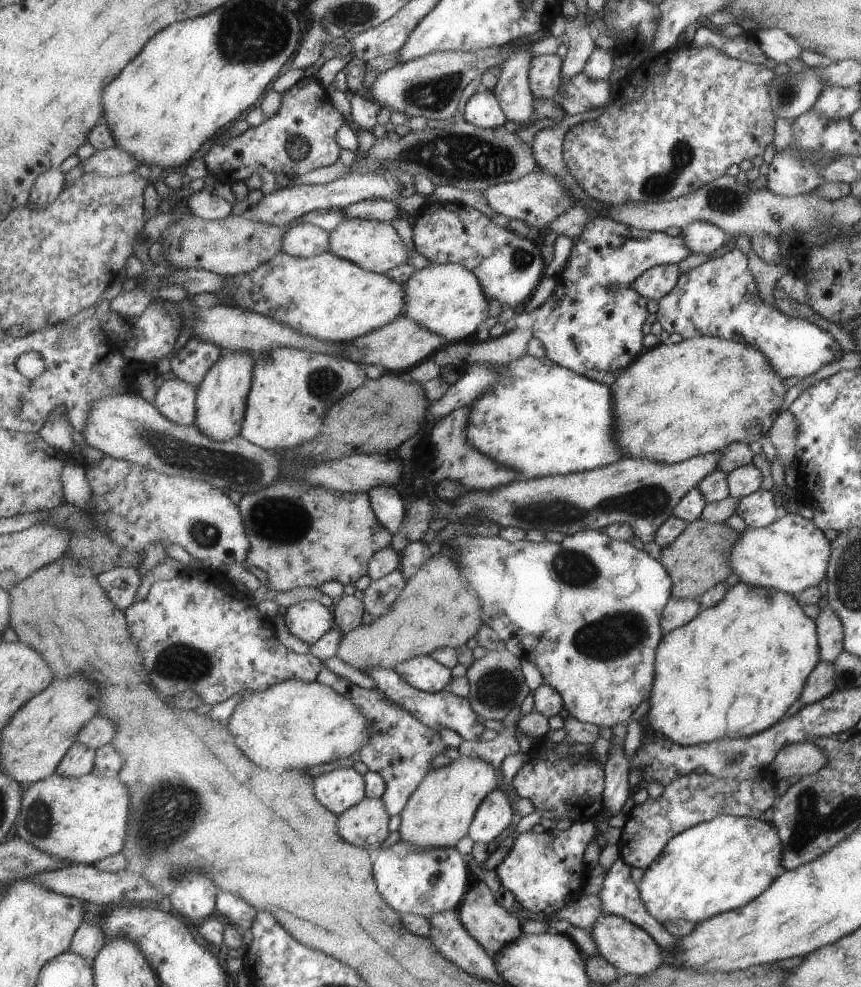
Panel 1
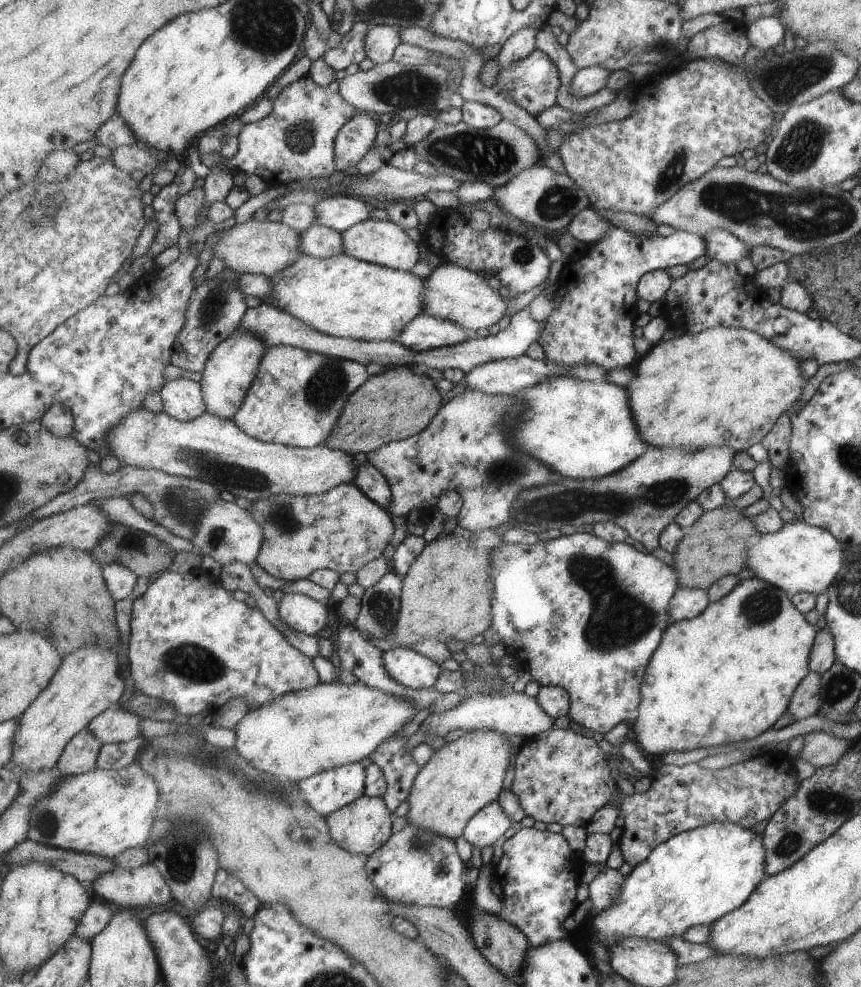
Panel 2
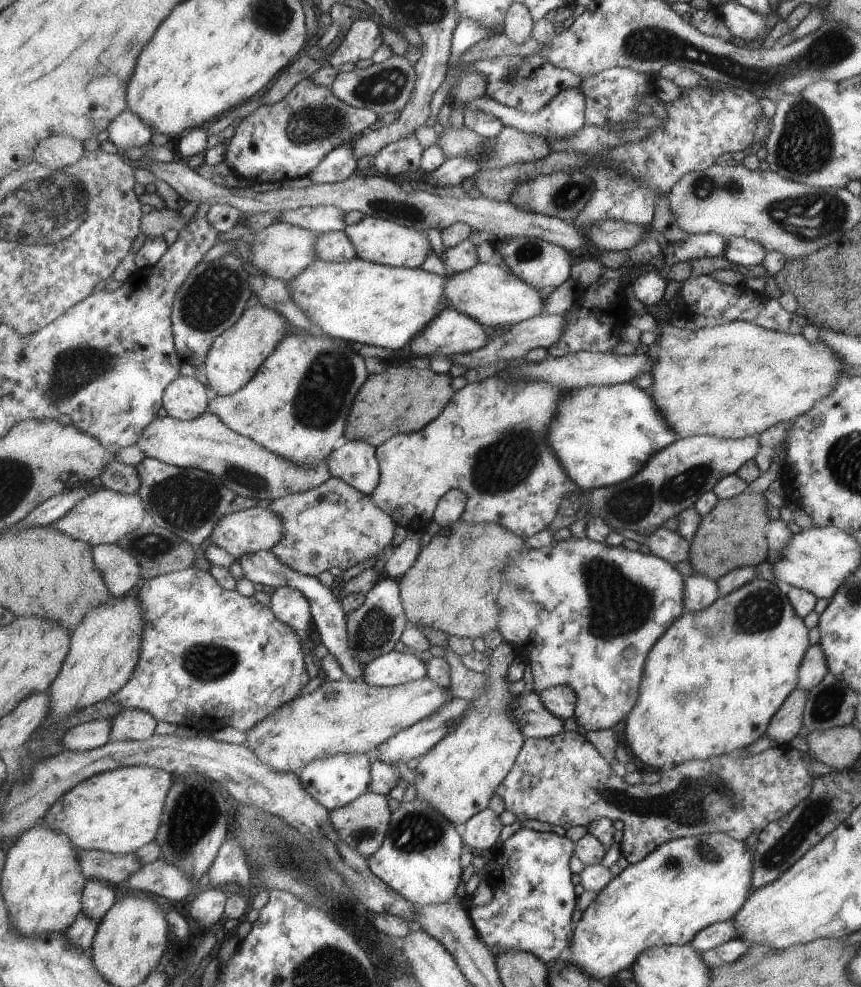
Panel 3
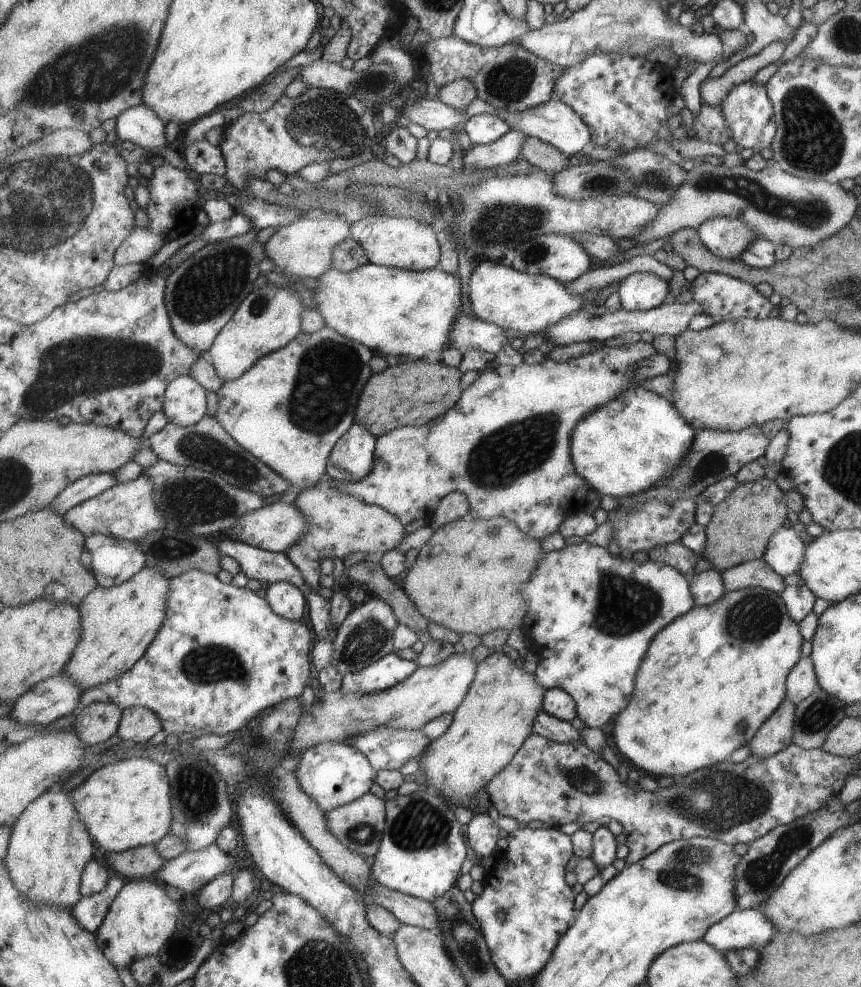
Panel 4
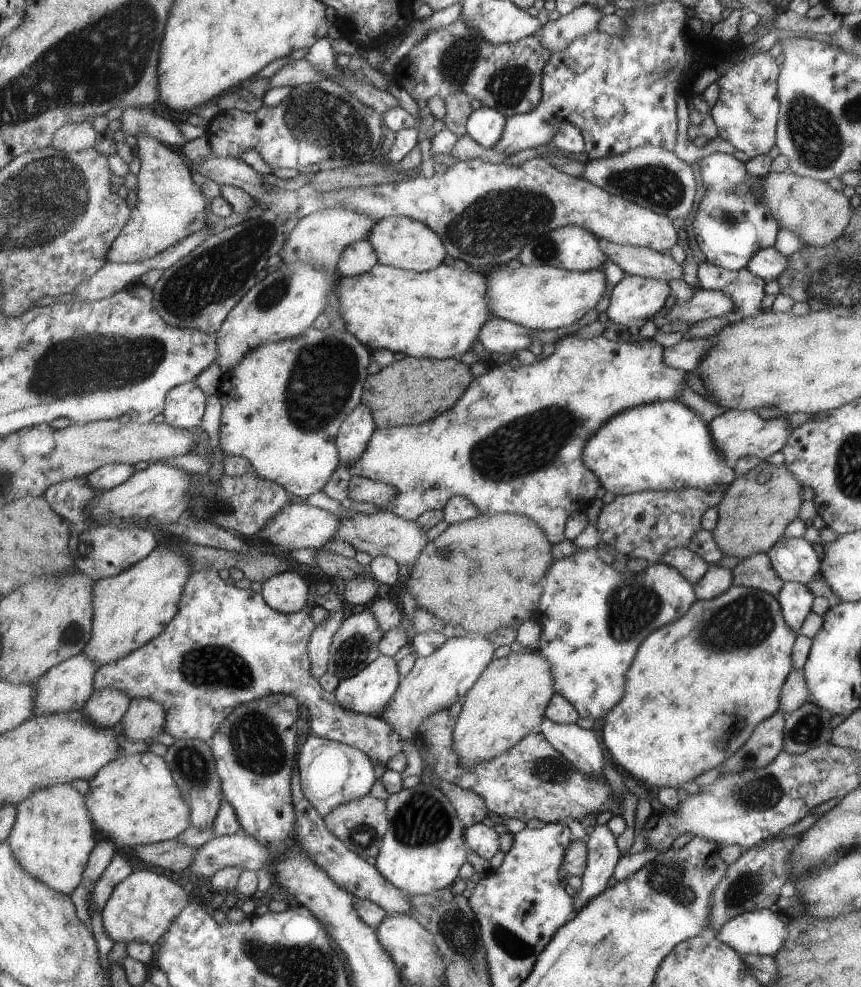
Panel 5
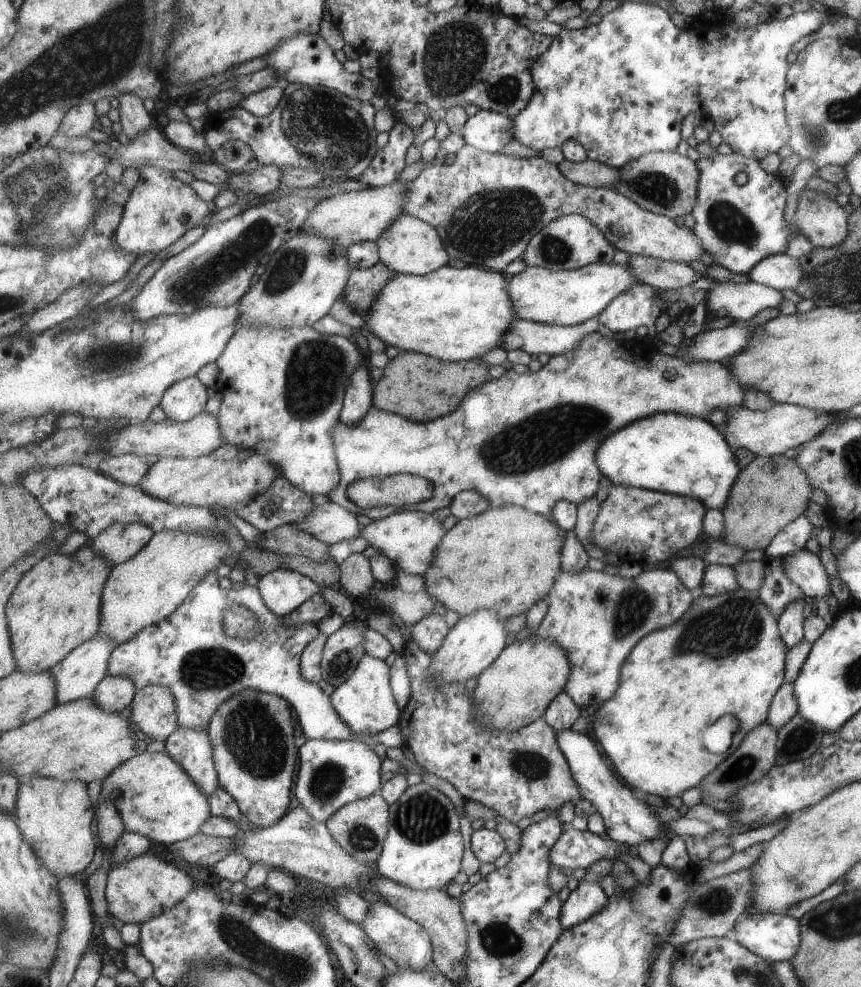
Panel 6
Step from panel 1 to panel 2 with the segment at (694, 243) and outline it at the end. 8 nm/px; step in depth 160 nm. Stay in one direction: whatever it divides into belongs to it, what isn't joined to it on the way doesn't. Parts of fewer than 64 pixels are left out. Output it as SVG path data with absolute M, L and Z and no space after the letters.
M715 229L707 236L703 236L706 242L706 251L704 254L708 259L720 260L723 262L736 263L750 250L736 236L723 229Z

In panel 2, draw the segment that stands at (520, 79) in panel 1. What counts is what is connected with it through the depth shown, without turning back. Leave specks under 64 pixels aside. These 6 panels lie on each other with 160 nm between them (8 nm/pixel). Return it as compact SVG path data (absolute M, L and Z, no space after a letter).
M522 28L517 31L500 50L497 56L500 66L508 69L510 66L517 64L520 60L526 59L535 49L536 34L538 31L532 28Z

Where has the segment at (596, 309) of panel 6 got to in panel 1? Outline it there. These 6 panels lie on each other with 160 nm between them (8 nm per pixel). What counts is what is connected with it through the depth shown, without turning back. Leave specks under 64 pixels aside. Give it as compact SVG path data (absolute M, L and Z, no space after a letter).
M457 263L431 264L415 270L406 280L406 306L402 316L418 322L444 336L449 343L458 343L483 328L487 316L495 312L479 282L478 276Z

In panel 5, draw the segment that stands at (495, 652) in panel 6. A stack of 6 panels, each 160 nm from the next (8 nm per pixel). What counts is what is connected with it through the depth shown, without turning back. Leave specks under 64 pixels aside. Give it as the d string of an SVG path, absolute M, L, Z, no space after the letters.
M468 632L463 637L450 635L448 641L431 656L416 658L413 668L402 677L381 719L386 720L406 741L413 743L426 718L463 701L491 664L497 647L485 633Z

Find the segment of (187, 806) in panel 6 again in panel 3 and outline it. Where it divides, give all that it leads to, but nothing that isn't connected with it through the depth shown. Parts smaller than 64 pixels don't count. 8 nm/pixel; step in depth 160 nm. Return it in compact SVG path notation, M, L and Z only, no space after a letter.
M127 765L80 782L47 811L44 824L66 834L78 849L135 853L156 840L175 776L149 765Z

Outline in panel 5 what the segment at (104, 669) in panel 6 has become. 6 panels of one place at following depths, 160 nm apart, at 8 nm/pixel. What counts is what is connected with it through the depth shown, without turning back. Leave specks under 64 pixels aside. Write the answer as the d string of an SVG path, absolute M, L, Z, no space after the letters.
M84 652L73 655L66 661L51 668L35 684L38 694L35 695L34 714L37 716L64 713L69 711L81 711L87 701L94 694L94 678L99 670L98 661L93 661Z

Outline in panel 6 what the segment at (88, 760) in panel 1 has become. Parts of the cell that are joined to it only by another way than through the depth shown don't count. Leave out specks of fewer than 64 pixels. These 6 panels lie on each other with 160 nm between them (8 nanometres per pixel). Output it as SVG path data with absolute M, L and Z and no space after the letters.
M107 675L93 692L93 698L107 712L119 713L131 706L138 689L137 683L131 677Z

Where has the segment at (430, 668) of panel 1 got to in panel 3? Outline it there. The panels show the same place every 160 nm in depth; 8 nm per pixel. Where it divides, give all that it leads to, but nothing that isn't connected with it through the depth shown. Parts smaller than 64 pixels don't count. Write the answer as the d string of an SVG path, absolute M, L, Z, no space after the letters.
M391 651L370 662L365 667L363 679L372 685L398 687L427 676L427 663L415 654Z

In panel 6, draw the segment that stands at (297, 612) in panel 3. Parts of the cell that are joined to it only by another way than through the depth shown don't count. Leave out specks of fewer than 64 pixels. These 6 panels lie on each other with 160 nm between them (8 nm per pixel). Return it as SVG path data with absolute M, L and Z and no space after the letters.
M277 569L259 578L258 587L266 602L266 605L279 617L286 617L296 608L299 608L315 593L321 593L324 586L317 584L312 578L289 569Z

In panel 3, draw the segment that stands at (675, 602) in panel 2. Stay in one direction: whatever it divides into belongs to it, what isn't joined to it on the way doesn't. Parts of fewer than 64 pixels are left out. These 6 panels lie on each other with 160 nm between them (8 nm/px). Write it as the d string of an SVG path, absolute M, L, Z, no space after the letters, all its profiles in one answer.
M691 573L684 584L682 605L684 612L697 612L710 606L717 599L718 585L709 577Z

